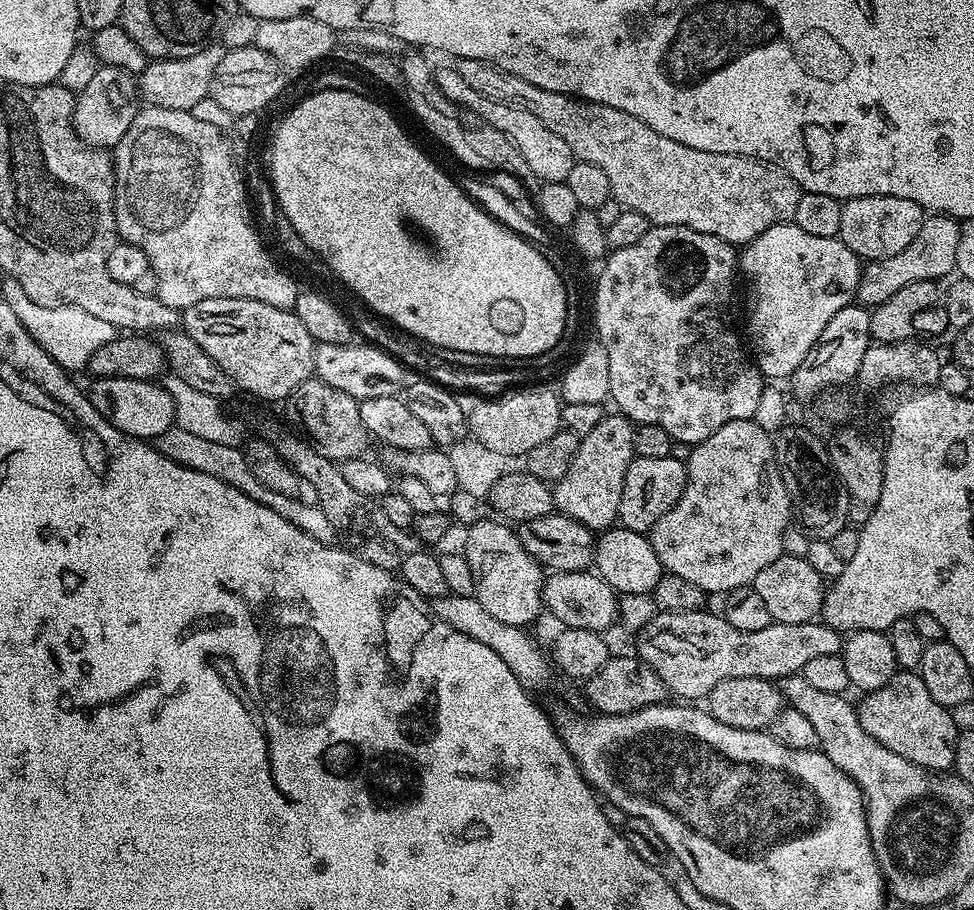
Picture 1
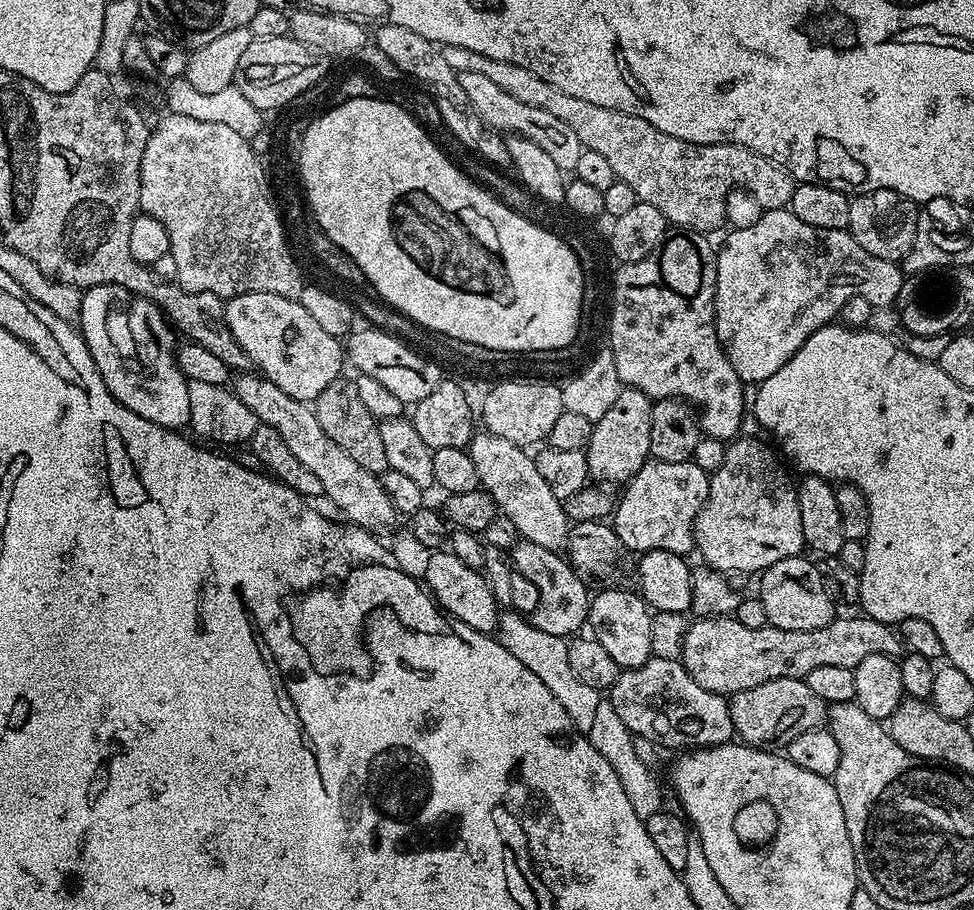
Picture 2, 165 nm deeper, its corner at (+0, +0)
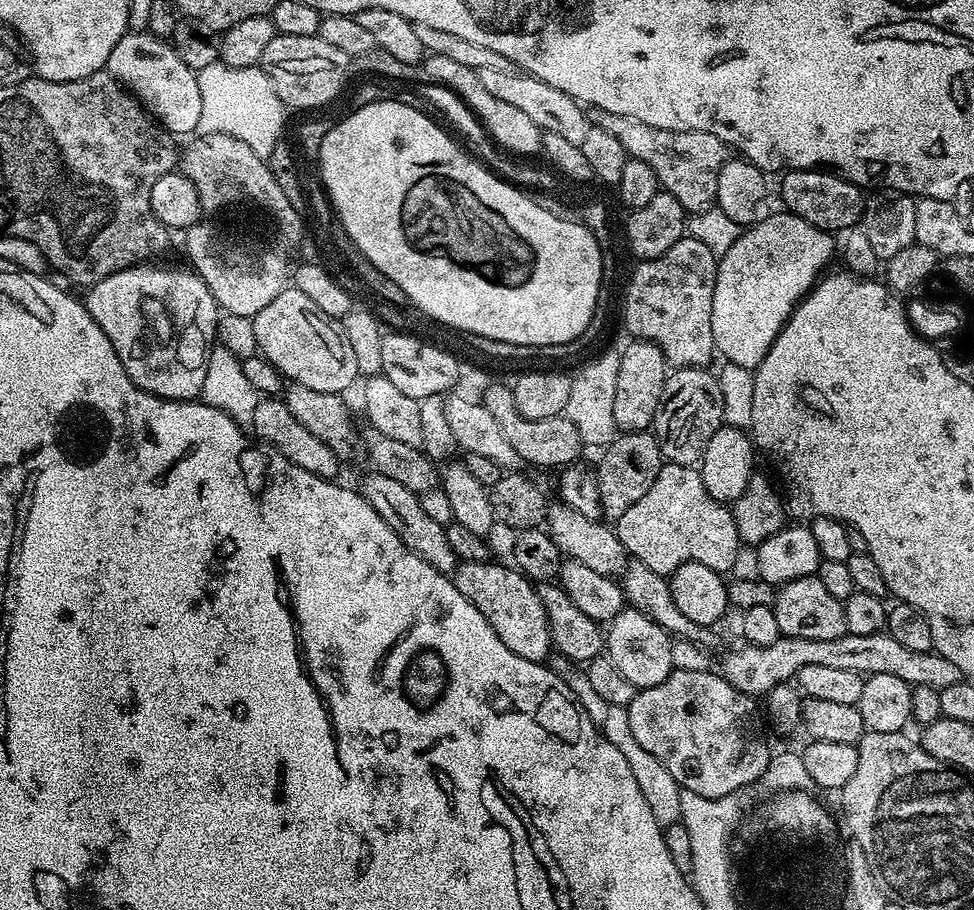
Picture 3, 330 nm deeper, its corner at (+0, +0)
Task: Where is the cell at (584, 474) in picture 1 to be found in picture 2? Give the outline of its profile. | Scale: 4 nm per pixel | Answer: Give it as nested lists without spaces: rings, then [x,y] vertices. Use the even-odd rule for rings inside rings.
[[[621,387],[618,398],[592,425],[590,442],[586,449],[588,454],[588,475],[593,481],[603,482],[608,486],[623,486],[642,470],[642,466],[650,459],[650,414],[652,413],[652,401],[649,396],[642,394],[642,390]]]

